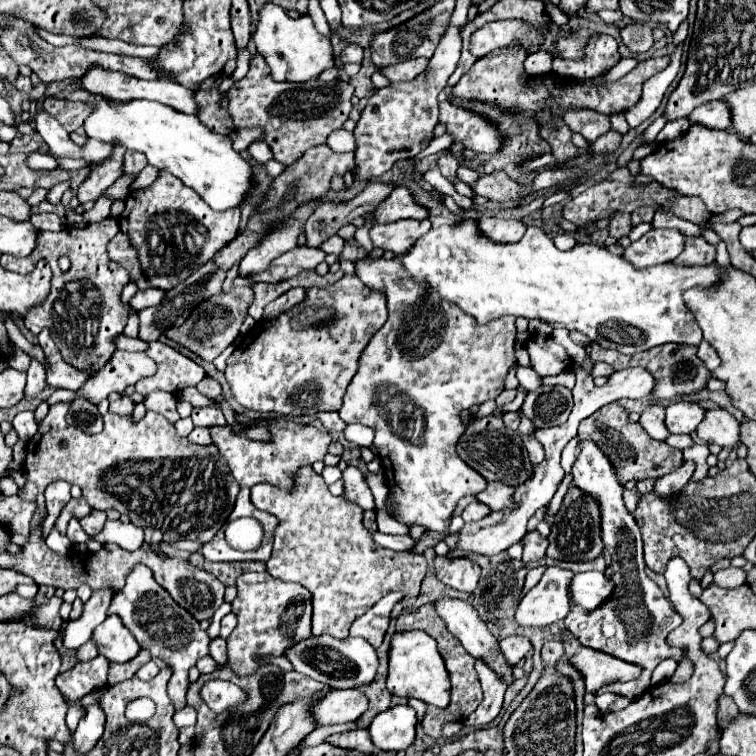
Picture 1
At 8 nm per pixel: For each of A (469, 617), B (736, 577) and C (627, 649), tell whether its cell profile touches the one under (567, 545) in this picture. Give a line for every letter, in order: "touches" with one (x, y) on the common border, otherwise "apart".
A: apart
B: apart
C: touches (601, 519)

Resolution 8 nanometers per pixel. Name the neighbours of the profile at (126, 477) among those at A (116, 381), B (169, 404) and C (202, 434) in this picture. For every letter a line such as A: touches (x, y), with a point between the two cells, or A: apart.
A: touches (60, 402)
B: touches (161, 414)
C: touches (197, 443)

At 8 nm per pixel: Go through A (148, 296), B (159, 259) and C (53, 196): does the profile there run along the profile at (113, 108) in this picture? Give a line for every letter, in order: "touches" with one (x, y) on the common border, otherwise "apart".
A: apart
B: touches (197, 193)
C: apart

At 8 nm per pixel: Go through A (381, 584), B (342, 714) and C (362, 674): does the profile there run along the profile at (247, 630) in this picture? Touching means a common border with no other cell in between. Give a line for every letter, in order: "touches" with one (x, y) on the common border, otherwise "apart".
A: touches (302, 587)
B: apart
C: touches (293, 643)

